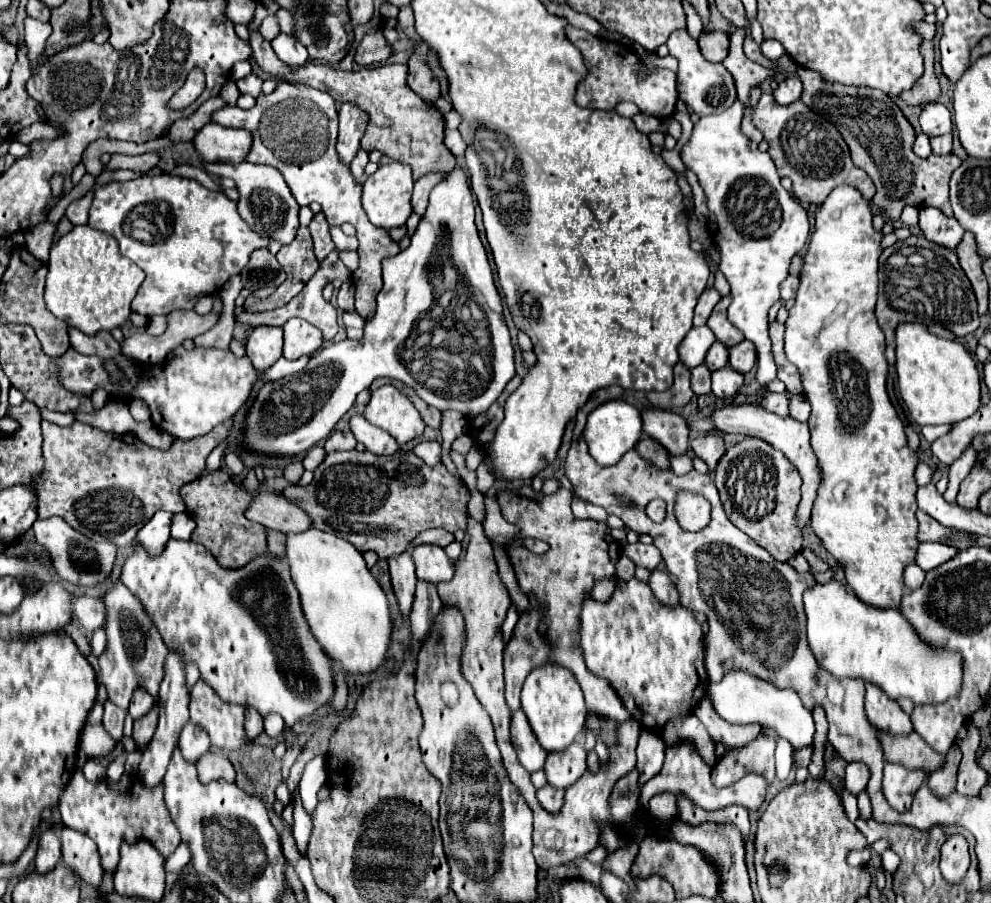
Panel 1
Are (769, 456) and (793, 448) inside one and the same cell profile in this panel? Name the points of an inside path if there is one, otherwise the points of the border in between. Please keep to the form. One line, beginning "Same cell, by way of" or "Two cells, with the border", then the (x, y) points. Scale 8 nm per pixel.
Two cells, with the border (745, 436), (760, 437), (768, 441), (771, 445), (775, 446), (775, 449), (780, 449), (787, 456), (787, 459), (799, 470), (802, 479), (799, 504)

